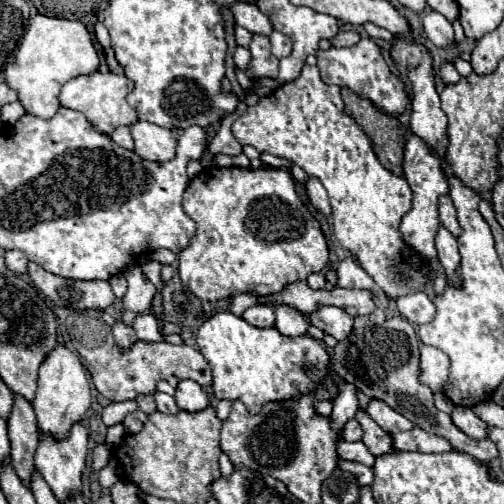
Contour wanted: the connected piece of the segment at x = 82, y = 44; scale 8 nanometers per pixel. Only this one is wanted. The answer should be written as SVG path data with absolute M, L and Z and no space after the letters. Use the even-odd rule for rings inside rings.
M36 14L30 20L30 26L26 28L26 34L22 36L22 42L12 56L12 60L4 66L4 78L6 84L16 90L18 102L24 106L24 110L32 116L38 116L42 120L50 120L58 112L58 94L60 88L80 76L80 74L92 74L98 70L98 54L92 44L92 36L88 34L86 26L78 20L64 20L64 18L48 18L42 14Z

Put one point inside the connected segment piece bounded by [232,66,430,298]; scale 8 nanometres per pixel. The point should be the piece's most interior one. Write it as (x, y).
(303, 120)

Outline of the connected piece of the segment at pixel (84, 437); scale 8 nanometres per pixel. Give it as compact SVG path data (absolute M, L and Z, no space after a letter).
M80 422L72 424L70 434L66 438L56 438L48 432L40 432L40 442L38 442L38 448L36 448L34 464L38 466L38 472L44 476L44 480L48 482L48 486L52 488L54 496L60 502L66 500L70 494L80 492L86 454L88 454L88 432Z

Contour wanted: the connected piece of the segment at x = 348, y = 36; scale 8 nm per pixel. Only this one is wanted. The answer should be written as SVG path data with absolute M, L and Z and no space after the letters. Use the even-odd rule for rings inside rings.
M340 30L340 32L332 38L332 46L336 46L336 48L354 46L358 40L360 40L358 32L354 32L354 30Z

